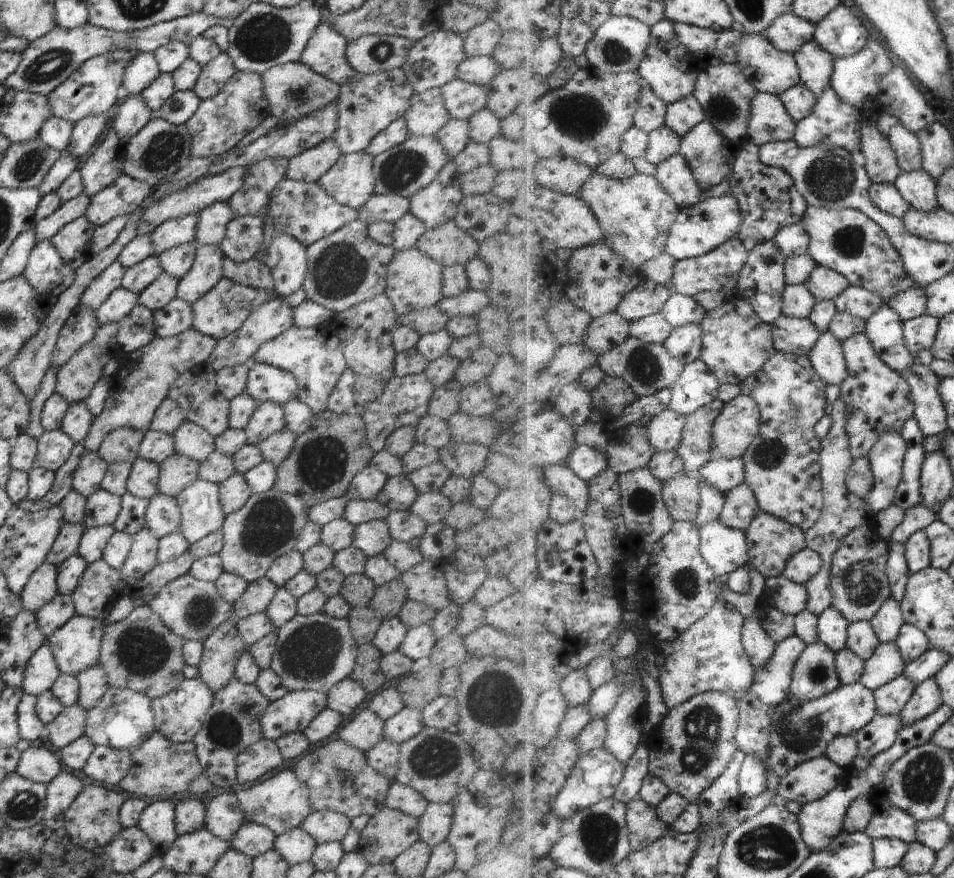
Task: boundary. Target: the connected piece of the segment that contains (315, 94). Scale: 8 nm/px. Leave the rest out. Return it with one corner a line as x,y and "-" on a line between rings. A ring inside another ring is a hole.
301,61
274,66
261,75
261,80
264,82
264,97
267,99
270,115
282,122
296,122
302,118
308,121
313,112
333,104
341,90
338,84
313,72

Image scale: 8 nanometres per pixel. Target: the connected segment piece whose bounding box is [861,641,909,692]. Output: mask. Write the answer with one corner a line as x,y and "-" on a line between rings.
897,641
884,643
871,660
867,660
867,669
861,684
874,692
895,681
907,672
909,664

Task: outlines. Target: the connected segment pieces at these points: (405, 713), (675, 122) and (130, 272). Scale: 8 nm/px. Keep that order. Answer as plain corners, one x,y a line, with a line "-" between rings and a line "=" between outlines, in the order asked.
405,707
401,712
384,722
383,736
400,745
414,738
423,728
421,711
=
695,95
684,98
667,109
667,126
682,138
706,120
707,111
=
157,255
150,256
135,266
128,268
121,281
121,287
140,295
148,286
152,285
162,274
160,260

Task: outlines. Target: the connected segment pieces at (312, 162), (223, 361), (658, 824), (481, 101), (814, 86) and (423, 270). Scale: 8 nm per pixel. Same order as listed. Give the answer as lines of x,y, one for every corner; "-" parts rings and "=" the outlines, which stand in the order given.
331,137
324,143
290,159
287,177
306,183
318,183
318,180
330,171
341,155
343,153
=
282,297
273,298
254,308
239,330
227,338
218,340
216,349
207,359
208,365
212,366
214,371
220,371
227,367
247,364
260,346
289,330
293,326
292,307
283,299
=
641,797
633,801
627,808
627,822
631,831
633,851
649,848
673,829
673,826
660,817
659,808
=
455,77
451,82
444,84
441,87
443,104
446,111
452,119
461,119
468,121
477,111
483,110
486,107
488,98
487,91
484,85
474,85
463,82
=
815,40
808,42
795,53
795,58
799,63
803,82
817,95
817,98
832,87
836,57
818,42
=
420,250
396,251
387,270
387,290
384,290
383,294
388,296
397,317
435,306
443,298
441,292
443,268

